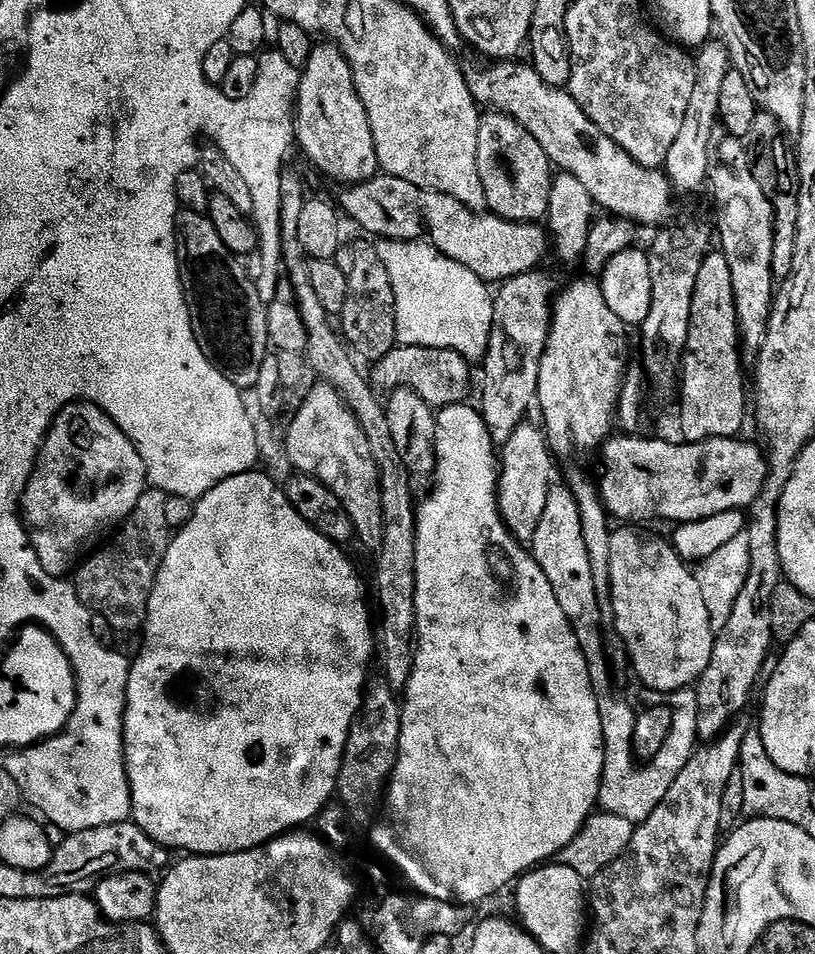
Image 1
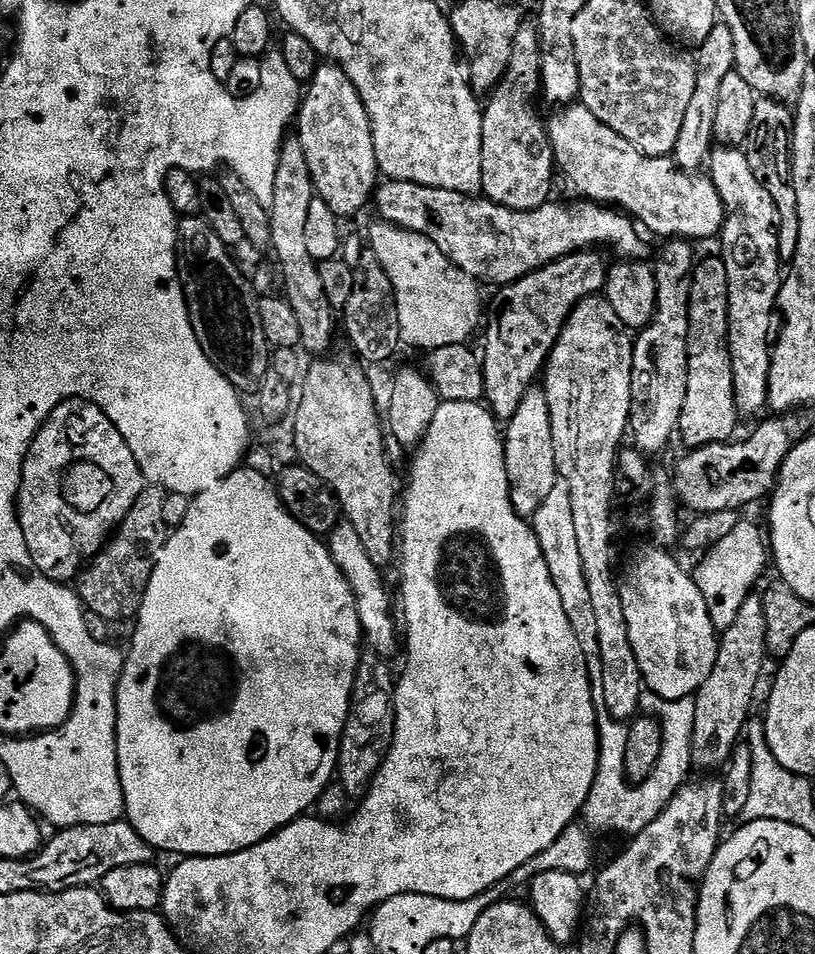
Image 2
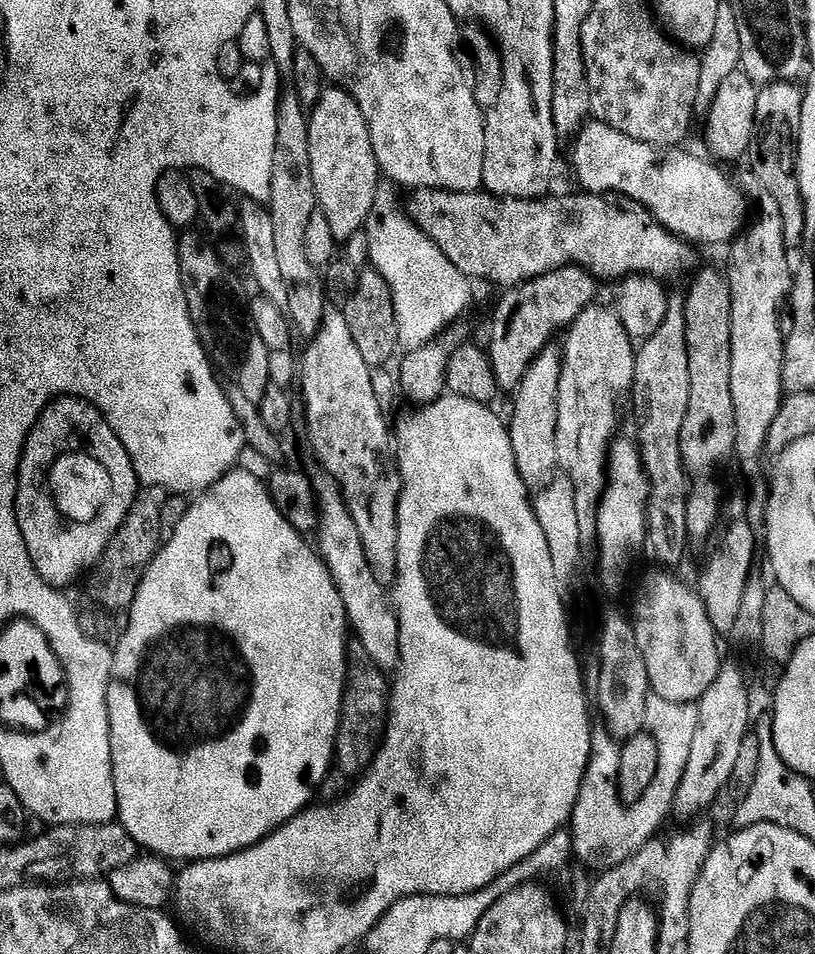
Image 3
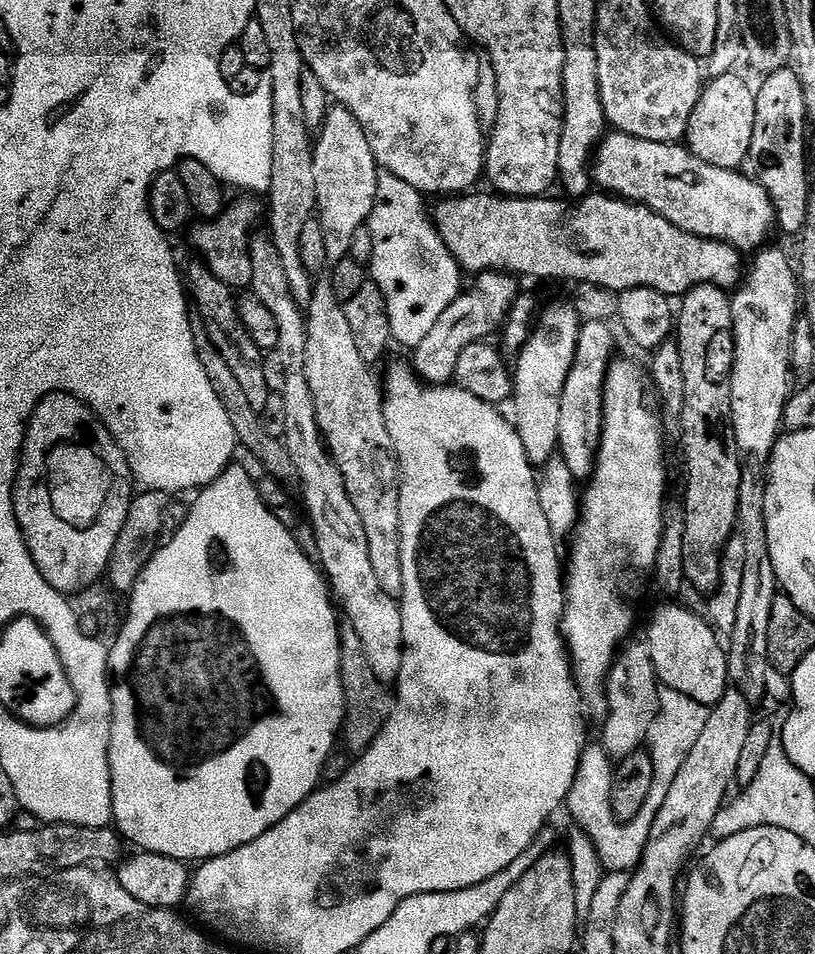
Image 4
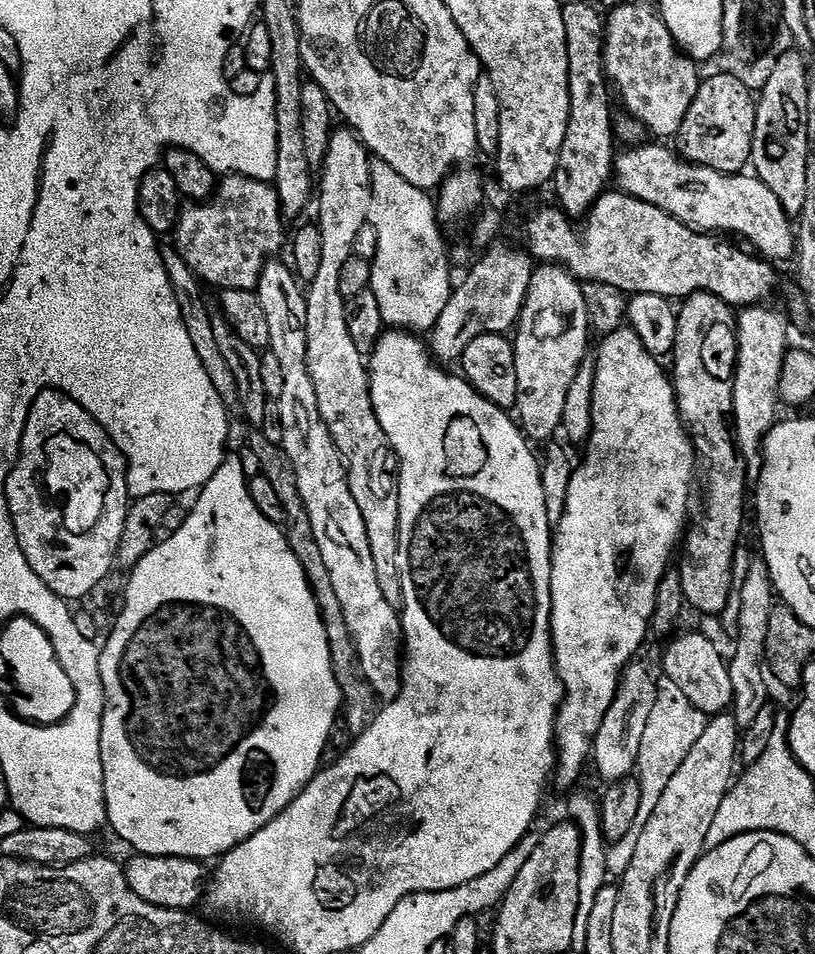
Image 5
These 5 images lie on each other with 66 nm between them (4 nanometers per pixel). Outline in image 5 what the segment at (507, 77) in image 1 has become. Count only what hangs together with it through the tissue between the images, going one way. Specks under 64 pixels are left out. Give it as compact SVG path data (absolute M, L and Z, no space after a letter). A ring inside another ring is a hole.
M645 143L643 146L632 146L617 155L614 165L614 180L619 191L624 192L627 196L638 198L650 206L658 206L658 210L678 218L678 222L701 232L709 234L733 232L734 235L749 240L753 244L751 247L769 261L777 262L776 260L788 259L791 261L797 255L797 229L794 227L793 217L788 216L786 210L782 210L782 202L778 202L778 198L771 192L770 186L766 186L752 174L729 174L703 168L701 164L690 164L677 155L673 149L672 153L670 149L663 148L660 145L663 143L652 143L656 144Z

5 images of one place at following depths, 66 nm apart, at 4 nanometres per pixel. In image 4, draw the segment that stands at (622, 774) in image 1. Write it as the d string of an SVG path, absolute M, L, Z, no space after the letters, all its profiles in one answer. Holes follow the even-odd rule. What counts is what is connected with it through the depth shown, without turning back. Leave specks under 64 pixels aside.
M673 688L659 689L656 717L652 719L646 737L646 751L653 760L654 768L653 788L650 790L652 800L646 798L648 808L643 808L644 812L639 811L640 820L634 818L628 824L616 820L611 804L600 804L600 792L588 800L588 756L583 753L580 755L580 765L574 774L574 786L570 786L566 801L566 812L576 819L575 827L589 836L605 873L624 872L624 864L630 864L635 869L640 863L654 818L658 810L662 810L662 802L666 802L666 794L678 770L682 770L682 762L686 762L690 750L694 750L694 742L702 730L705 715L705 705L686 698L686 694L678 694Z

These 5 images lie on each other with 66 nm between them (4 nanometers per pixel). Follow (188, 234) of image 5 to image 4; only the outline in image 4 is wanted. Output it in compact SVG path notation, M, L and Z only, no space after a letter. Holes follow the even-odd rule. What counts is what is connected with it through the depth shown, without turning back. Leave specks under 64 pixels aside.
M240 194L236 201L229 203L224 212L214 220L200 222L191 229L192 244L200 251L199 259L222 282L226 282L233 290L247 289L252 283L252 267L250 266L250 242L254 235L256 223L262 220L262 204L255 195Z

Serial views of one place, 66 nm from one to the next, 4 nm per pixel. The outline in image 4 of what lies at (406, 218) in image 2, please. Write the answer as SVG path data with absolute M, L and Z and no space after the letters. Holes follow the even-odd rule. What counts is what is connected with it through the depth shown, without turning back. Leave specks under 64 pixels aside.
M456 194L441 199L444 201L434 208L438 234L442 242L446 242L446 250L450 250L465 273L503 272L517 278L533 276L536 280L576 280L577 285L593 284L617 294L631 288L653 288L669 298L683 297L697 284L713 284L732 290L742 280L740 249L723 240L707 240L690 234L643 204L633 204L612 194L589 194L575 202L530 196L501 198L496 194L472 195L476 194Z

